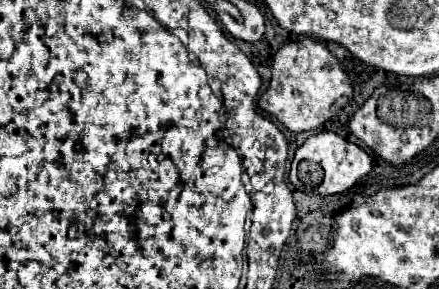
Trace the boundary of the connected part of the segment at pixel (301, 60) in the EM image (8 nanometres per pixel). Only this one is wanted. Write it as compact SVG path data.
M302 38L284 44L272 62L272 80L268 90L260 96L258 106L276 116L292 132L314 130L324 126L354 98L354 88L348 74L342 70L336 56L328 48L312 38Z

